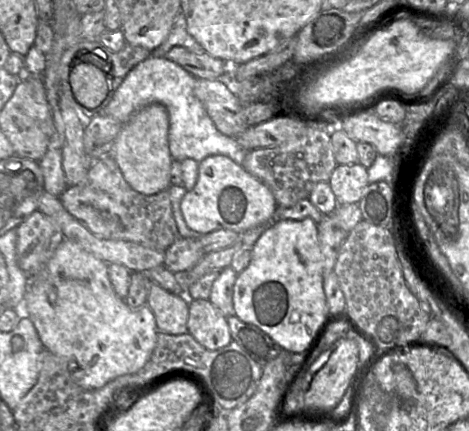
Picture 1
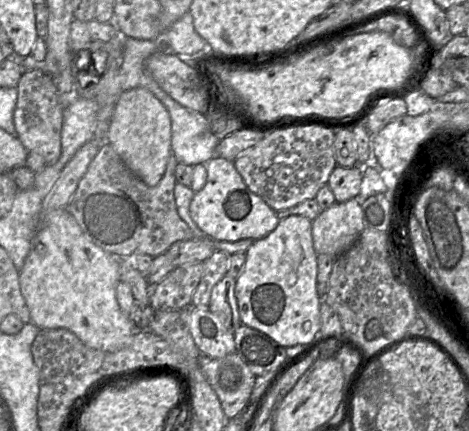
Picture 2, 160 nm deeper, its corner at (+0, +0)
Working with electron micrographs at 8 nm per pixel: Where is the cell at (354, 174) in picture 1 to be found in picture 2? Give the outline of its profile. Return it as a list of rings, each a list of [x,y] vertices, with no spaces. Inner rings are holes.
[[[336,166],[328,179],[328,186],[338,203],[358,198],[363,179],[363,167]]]

